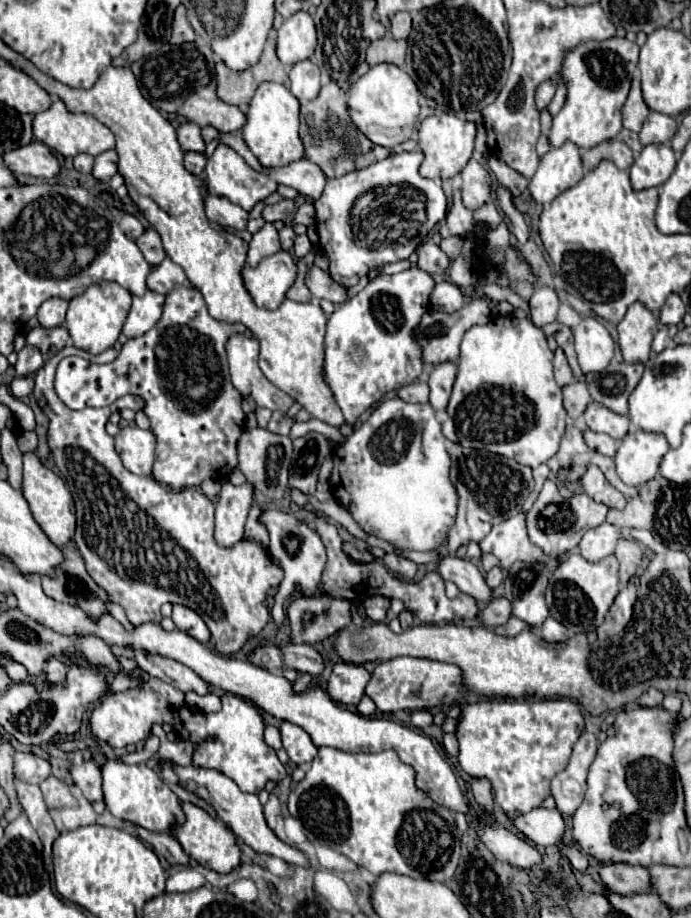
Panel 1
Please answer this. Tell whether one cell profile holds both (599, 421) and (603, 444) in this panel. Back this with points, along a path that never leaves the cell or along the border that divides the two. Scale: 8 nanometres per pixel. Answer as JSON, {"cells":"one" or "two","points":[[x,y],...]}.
{"cells":"two","points":[[585,428],[601,434],[608,434],[609,436],[611,436],[611,438],[614,438],[615,440]]}

